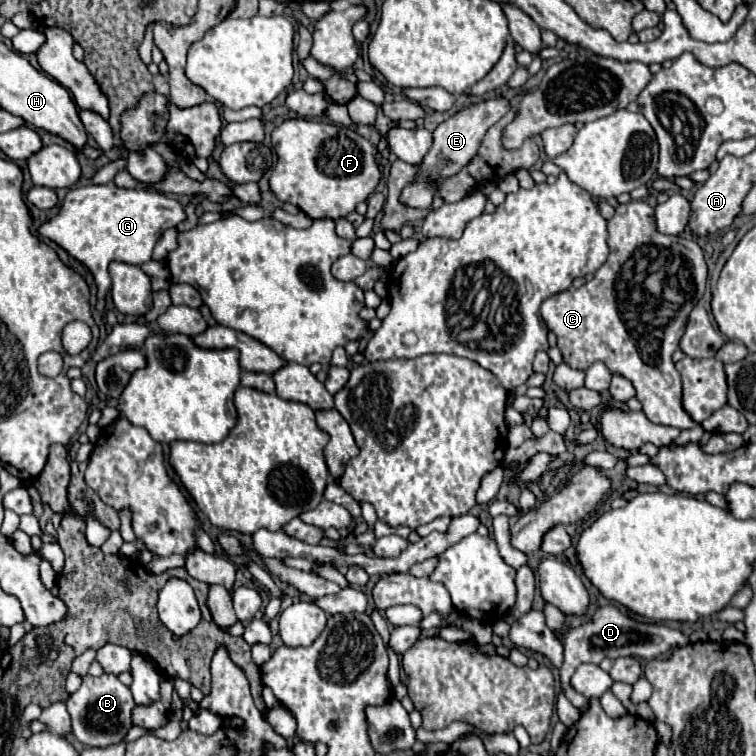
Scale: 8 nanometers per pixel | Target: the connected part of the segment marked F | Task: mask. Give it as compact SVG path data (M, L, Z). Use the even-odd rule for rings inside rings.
M294 118L294 120L284 120L272 132L272 140L274 140L274 150L278 154L278 164L270 176L270 188L282 202L298 206L310 218L338 220L354 212L356 204L364 202L380 182L380 168L376 164L372 144L346 126Z

